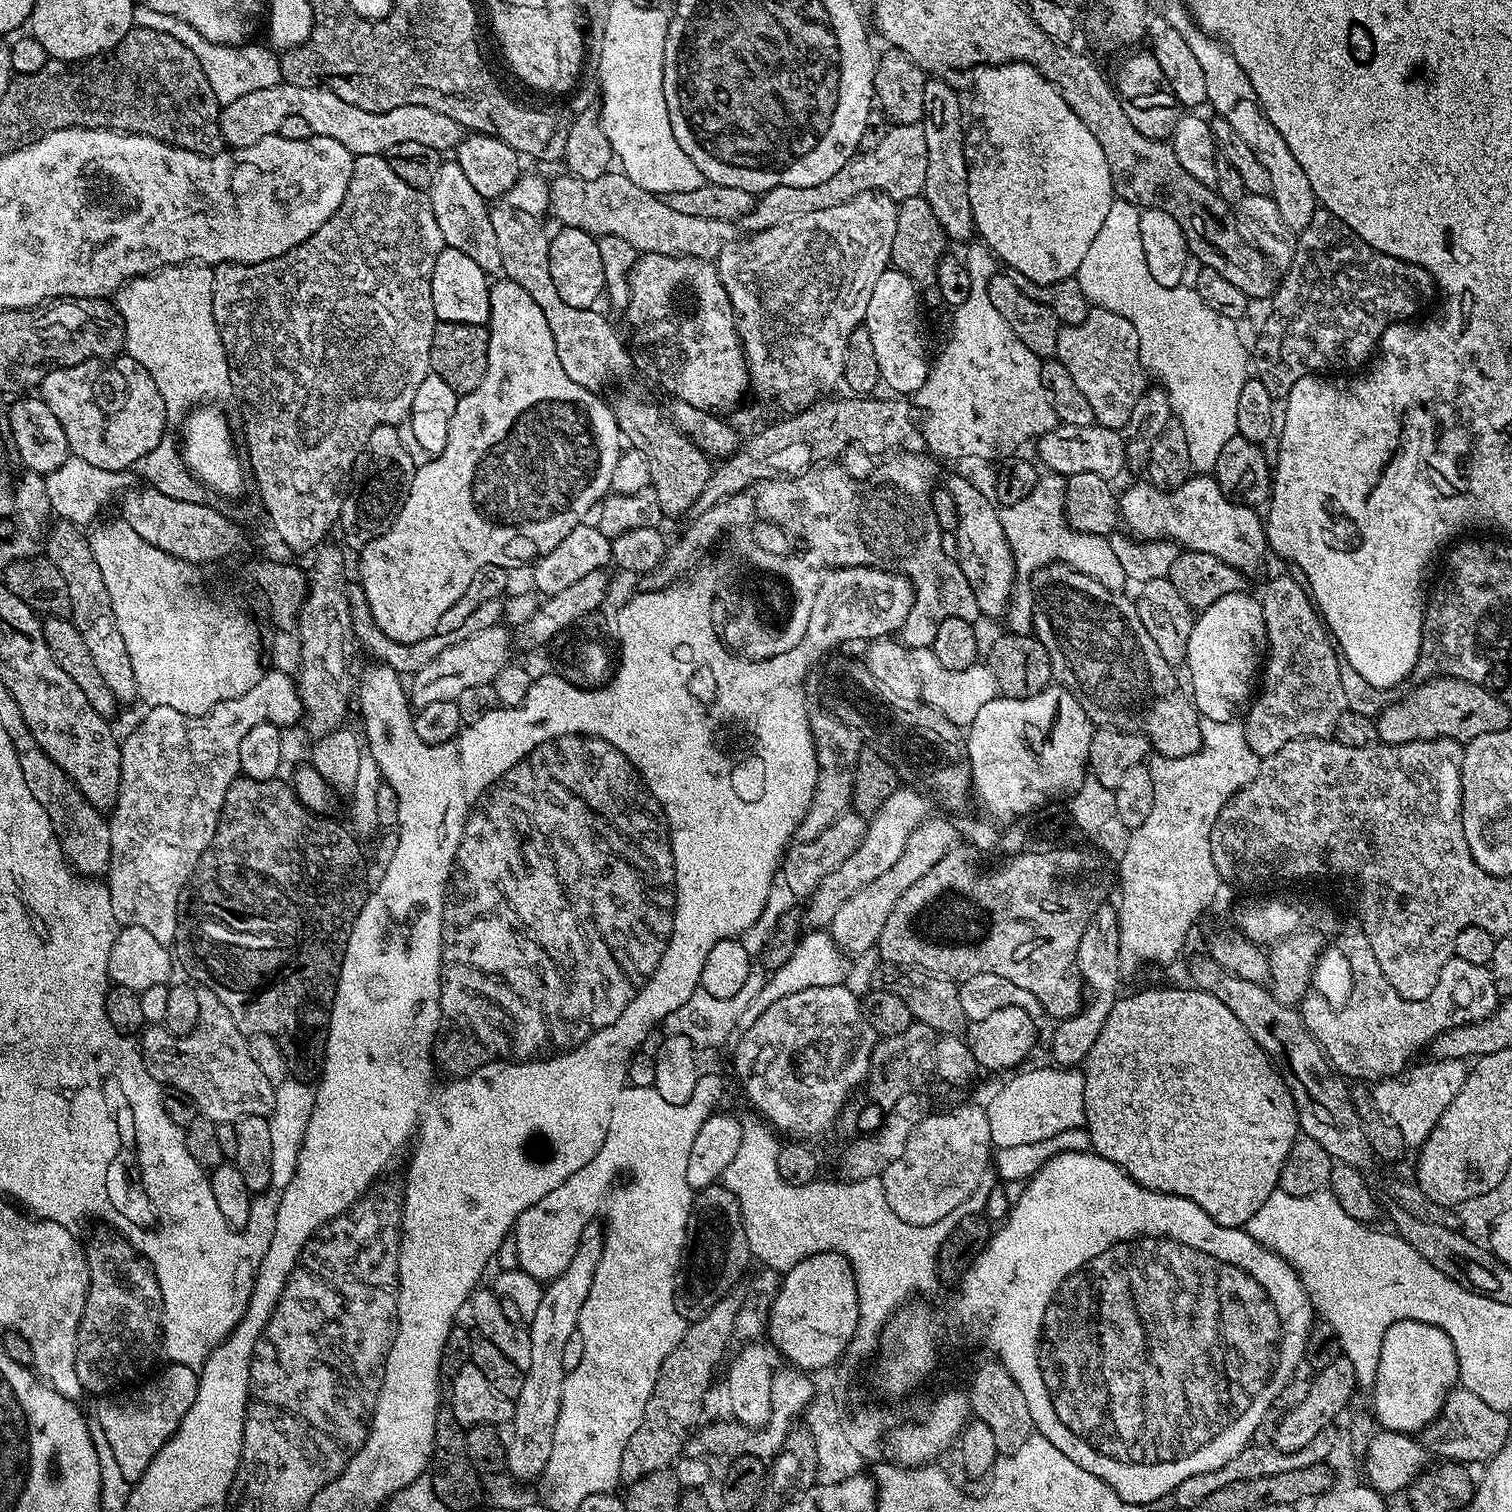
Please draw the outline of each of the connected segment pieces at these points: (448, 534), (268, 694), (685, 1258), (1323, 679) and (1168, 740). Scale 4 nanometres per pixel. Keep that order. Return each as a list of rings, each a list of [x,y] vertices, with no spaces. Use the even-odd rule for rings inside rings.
[[[507,278],[493,283],[489,290],[488,330],[488,369],[486,378],[482,378],[482,386],[478,390],[463,393],[456,401],[454,418],[450,422],[450,434],[446,438],[446,450],[442,454],[425,459],[412,475],[410,490],[398,518],[378,538],[374,538],[366,547],[359,549],[360,556],[360,588],[364,591],[364,600],[368,603],[368,612],[372,615],[375,627],[384,636],[396,643],[414,643],[420,639],[437,633],[438,618],[462,598],[464,586],[471,582],[472,576],[478,574],[482,566],[495,562],[498,566],[511,569],[512,560],[524,564],[535,561],[550,550],[554,550],[585,519],[588,511],[595,509],[609,495],[614,476],[614,466],[618,466],[618,458],[622,451],[620,427],[616,424],[616,413],[604,400],[596,400],[597,393],[591,388],[578,386],[570,378],[566,378],[566,370],[562,370],[562,362],[558,362],[558,350],[554,350],[554,338],[546,326],[546,318],[542,318],[542,309],[538,302],[518,286],[518,282]]]
[[[268,670],[261,676],[257,684],[250,686],[250,690],[246,690],[246,694],[242,694],[233,700],[215,704],[209,712],[201,716],[187,716],[182,714],[182,710],[170,710],[170,706],[149,707],[147,711],[144,721],[125,740],[123,737],[120,744],[120,785],[116,795],[116,805],[111,808],[110,815],[107,817],[108,829],[110,830],[110,862],[106,873],[106,883],[110,890],[110,902],[114,905],[114,918],[117,925],[125,928],[142,926],[142,930],[146,930],[152,937],[158,938],[158,942],[171,945],[176,938],[176,907],[180,901],[180,895],[187,888],[192,871],[196,869],[202,854],[214,838],[222,814],[226,790],[241,775],[238,746],[242,746],[242,738],[246,738],[246,733],[254,730],[254,726],[259,724],[275,724],[281,730],[287,729],[287,724],[294,723],[296,715],[301,715],[301,694],[289,673],[283,670]]]
[[[720,1182],[697,1191],[692,1197],[692,1209],[686,1222],[686,1242],[674,1278],[674,1306],[678,1314],[682,1314],[686,1322],[702,1318],[719,1299],[737,1287],[736,1283],[739,1282],[740,1275],[748,1268],[748,1260],[750,1261],[748,1239],[738,1206],[738,1198],[734,1198],[734,1194],[730,1194],[730,1190]]]
[[[1276,576],[1264,588],[1264,593],[1259,593],[1258,599],[1262,606],[1262,618],[1264,619],[1264,629],[1266,630],[1266,663],[1262,668],[1262,680],[1264,676],[1264,685],[1259,685],[1259,695],[1251,701],[1250,707],[1247,709],[1248,717],[1242,720],[1244,725],[1244,733],[1246,734],[1246,742],[1250,746],[1250,750],[1254,750],[1256,755],[1263,758],[1274,754],[1282,746],[1286,746],[1286,742],[1291,740],[1299,740],[1301,736],[1318,736],[1328,738],[1335,733],[1338,718],[1346,711],[1344,698],[1342,694],[1342,660],[1338,655],[1337,649],[1334,647],[1333,641],[1330,639],[1330,633],[1305,585],[1299,579],[1295,580],[1292,576]]]
[[[1059,562],[1043,565],[1043,567],[1031,577],[1030,584],[1034,589],[1034,595],[1031,597],[1032,632],[1036,639],[1042,642],[1042,646],[1046,646],[1046,654],[1050,654],[1053,677],[1078,698],[1078,702],[1082,706],[1086,718],[1093,726],[1123,726],[1125,729],[1135,730],[1139,732],[1141,736],[1148,739],[1149,745],[1151,745],[1159,755],[1169,756],[1170,758],[1189,756],[1200,749],[1201,717],[1197,713],[1196,706],[1192,703],[1189,693],[1185,691],[1185,689],[1184,692],[1180,689],[1180,680],[1176,677],[1177,669],[1173,667],[1173,665],[1168,664],[1166,658],[1162,658],[1162,650],[1158,650],[1158,646],[1154,646],[1154,638],[1150,638],[1150,634],[1146,634],[1146,626],[1142,626],[1142,618],[1138,618],[1136,605],[1129,597],[1127,600],[1124,594],[1114,593],[1106,586],[1102,586],[1102,584],[1094,578],[1082,574],[1078,569],[1071,568],[1068,564],[1061,564]]]

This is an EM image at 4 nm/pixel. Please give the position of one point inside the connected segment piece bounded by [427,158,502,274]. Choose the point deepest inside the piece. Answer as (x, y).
(464, 217)

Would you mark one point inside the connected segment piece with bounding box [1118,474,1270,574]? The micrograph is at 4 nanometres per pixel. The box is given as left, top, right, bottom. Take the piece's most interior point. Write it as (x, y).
(1198, 515)

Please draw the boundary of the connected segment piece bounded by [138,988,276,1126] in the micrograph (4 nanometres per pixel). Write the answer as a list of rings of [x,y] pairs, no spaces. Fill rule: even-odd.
[[[200,988],[198,991],[198,1026],[189,1036],[176,1036],[163,1026],[148,1026],[143,1029],[138,1040],[140,1057],[144,1060],[146,1070],[150,1078],[157,1085],[162,1084],[165,1089],[181,1091],[187,1097],[192,1098],[194,1106],[199,1109],[199,1115],[212,1120],[218,1126],[235,1125],[238,1118],[243,1116],[269,1117],[274,1110],[274,1098],[276,1089],[258,1070],[254,1058],[250,1058],[248,1049],[249,1037],[244,1036],[234,1026],[234,1018],[230,1018],[230,1010],[222,1006],[218,994],[209,988]]]

